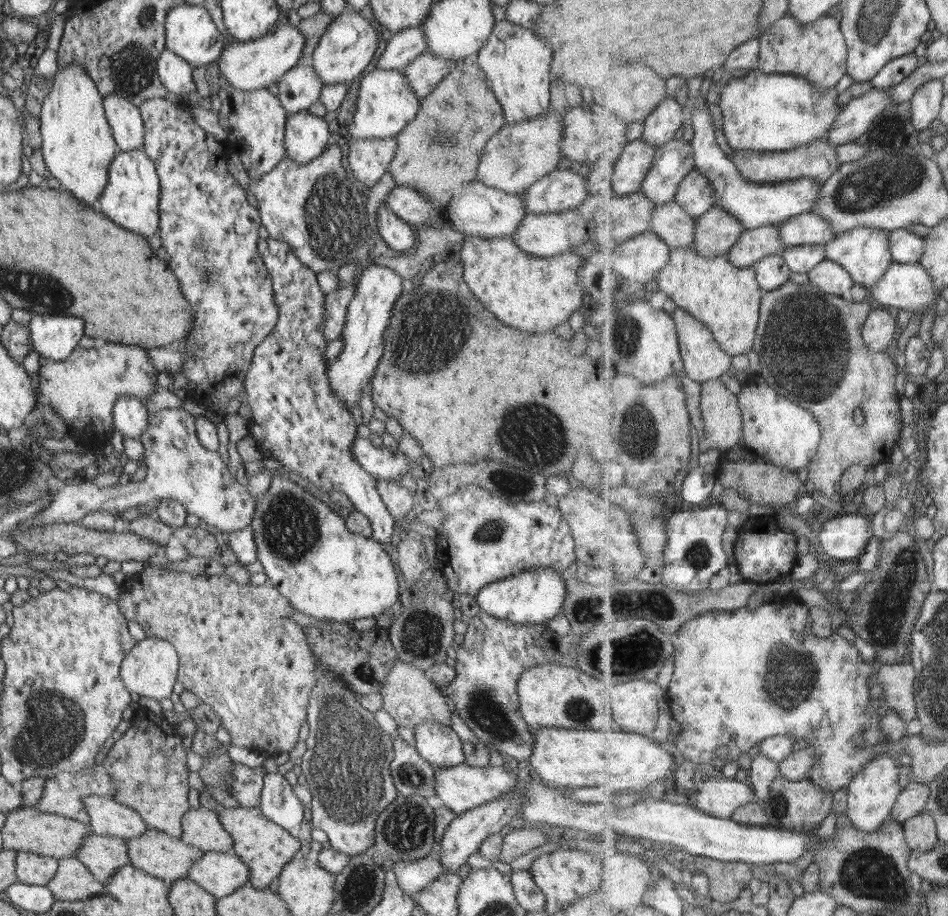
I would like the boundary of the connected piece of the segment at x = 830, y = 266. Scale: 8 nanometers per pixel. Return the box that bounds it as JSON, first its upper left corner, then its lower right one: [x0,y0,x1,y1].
[809,258,858,296]

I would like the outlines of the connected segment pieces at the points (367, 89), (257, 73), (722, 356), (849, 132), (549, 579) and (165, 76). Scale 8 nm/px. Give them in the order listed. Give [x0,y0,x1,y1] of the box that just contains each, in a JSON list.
[[349,70,419,140],[217,23,306,92],[674,307,734,382],[828,87,897,146],[475,567,567,625],[157,48,197,102]]

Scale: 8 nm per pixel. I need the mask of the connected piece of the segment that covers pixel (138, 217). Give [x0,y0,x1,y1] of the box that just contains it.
[97,150,160,238]

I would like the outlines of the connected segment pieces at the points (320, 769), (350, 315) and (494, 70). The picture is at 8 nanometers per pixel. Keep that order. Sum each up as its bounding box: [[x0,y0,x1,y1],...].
[[298,672,398,858],[326,265,402,410],[476,19,553,124]]

